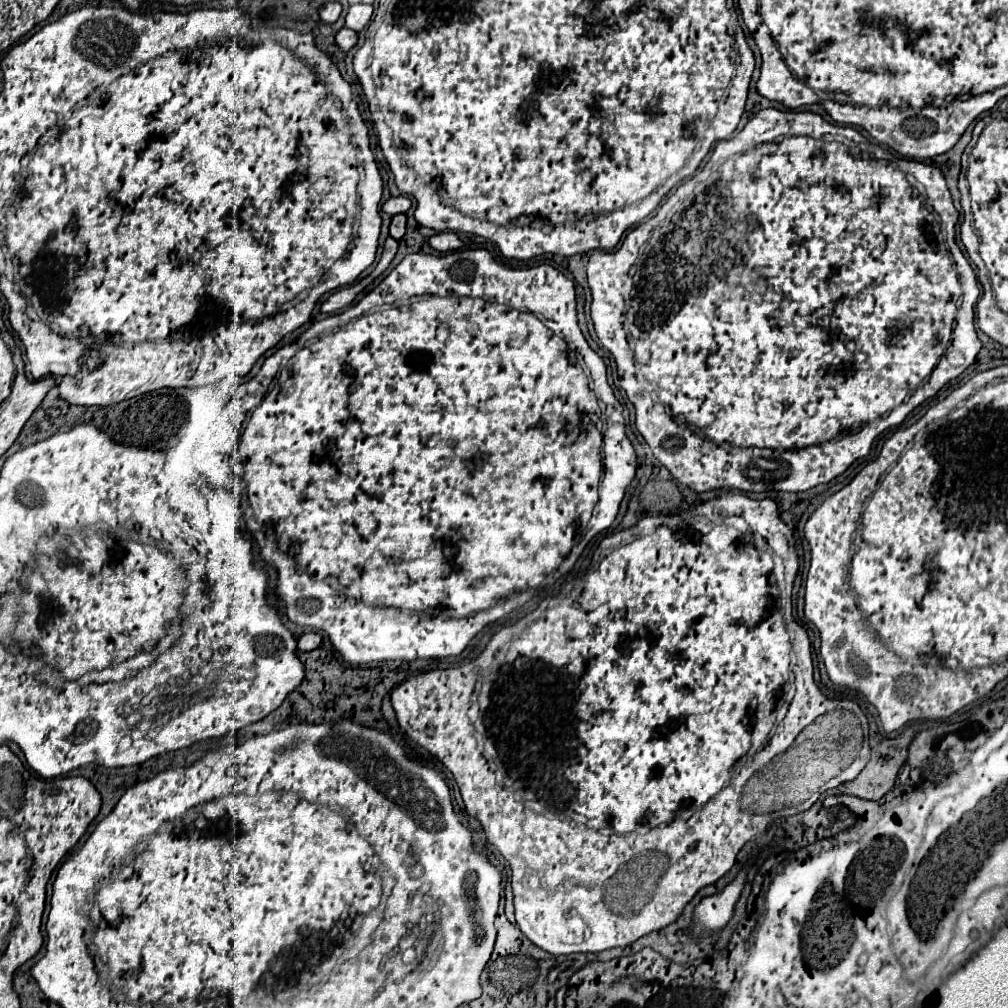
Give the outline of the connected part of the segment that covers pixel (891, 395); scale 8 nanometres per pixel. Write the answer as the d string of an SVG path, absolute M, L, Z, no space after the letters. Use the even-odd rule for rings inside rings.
M776 107L762 109L754 119L750 119L746 123L746 127L736 137L732 137L728 141L720 141L714 149L714 151L722 151L724 157L728 157L732 153L734 155L744 153L754 147L752 155L744 157L742 161L734 161L732 165L728 161L724 161L724 163L712 167L710 171L702 169L688 183L680 185L676 189L676 193L670 195L662 203L662 207L658 209L658 213L652 219L648 219L646 223L642 223L626 235L626 237L632 237L632 233L638 233L638 237L636 237L638 241L624 239L624 243L620 245L618 251L594 251L588 261L588 285L592 291L590 317L592 317L598 339L616 359L622 389L626 391L628 399L636 407L636 429L646 439L648 447L652 449L652 455L672 473L672 477L678 483L682 483L698 493L718 491L718 489L738 489L738 491L746 491L746 493L806 491L820 483L832 481L834 477L844 473L858 457L866 457L872 449L874 439L880 433L899 426L914 407L933 398L948 381L952 381L960 373L964 373L976 361L976 355L982 347L982 343L976 335L976 327L974 327L974 305L978 301L980 289L974 270L954 241L954 227L958 221L958 211L952 203L952 195L948 191L942 169L934 167L934 165L926 165L922 161L912 161L912 159L898 159L898 167L900 167L898 169L896 157L888 149L884 149L880 145L872 145L872 143L850 147L836 139L824 139L822 135L828 135L828 133L832 135L832 131L836 135L844 135L846 127L834 125L830 131L820 131L820 135L816 135L816 131L808 131L808 127L812 127L812 123L816 123L816 113L812 113L812 111L780 111ZM810 135L816 135L820 139L810 137ZM902 171L914 175L926 187L927 201L924 193L914 183L910 183ZM928 207L933 208L939 215L939 223L948 233L948 245L950 245L952 255L946 245L946 235L940 231L936 215ZM632 263L634 263L634 277L630 283L628 269L632 267ZM962 295L963 302L958 309L958 301ZM622 311L624 311L624 317L628 323L628 331L624 331ZM628 333L630 333L630 341L635 343L633 351L628 343ZM840 361L844 361L844 371L832 371L830 365L838 365Z

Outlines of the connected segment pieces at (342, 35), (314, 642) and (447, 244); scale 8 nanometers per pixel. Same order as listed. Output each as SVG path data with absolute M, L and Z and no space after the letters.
M346 27L340 29L336 35L336 43L342 51L350 51L356 45L356 41L358 41L358 33L354 33L352 29L346 29Z
M304 633L302 637L298 637L298 651L312 651L322 643L322 635L320 633Z
M446 231L446 233L438 233L438 235L432 235L428 241L430 241L430 247L436 249L436 251L440 251L440 253L454 251L454 249L458 249L458 247L462 245L460 239L458 239L458 235L456 235L456 233L450 233L450 231Z

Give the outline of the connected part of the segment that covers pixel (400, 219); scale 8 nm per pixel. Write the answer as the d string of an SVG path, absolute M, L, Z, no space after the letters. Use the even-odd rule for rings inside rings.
M404 213L394 215L392 217L392 223L390 223L390 235L394 239L400 239L404 235L404 231L406 231L406 215Z

